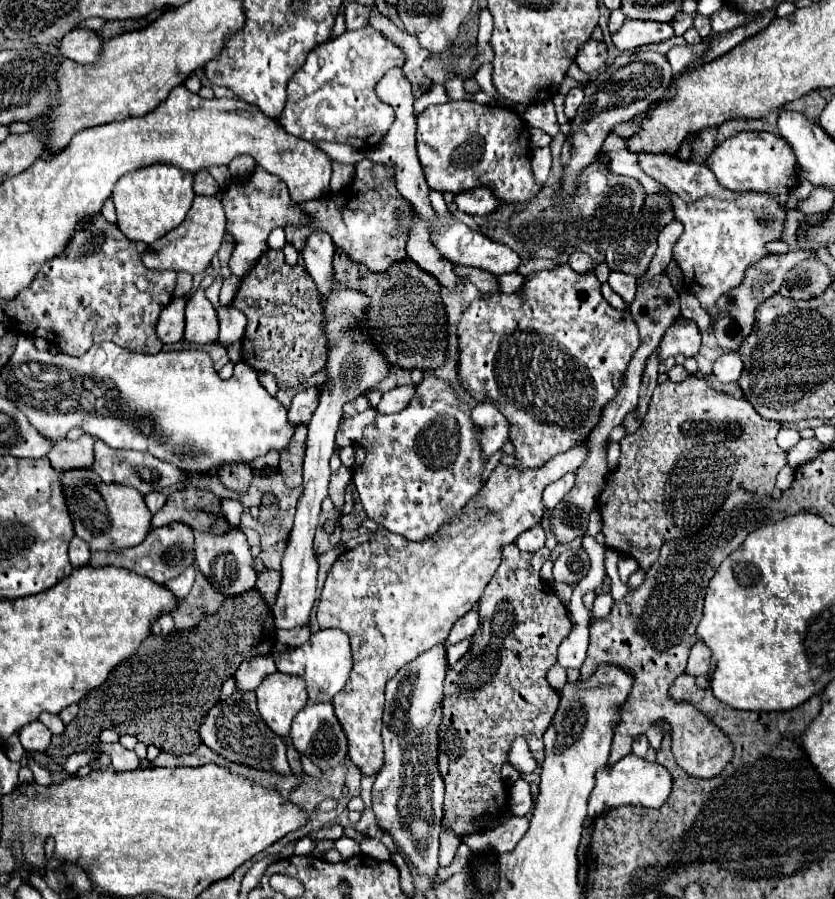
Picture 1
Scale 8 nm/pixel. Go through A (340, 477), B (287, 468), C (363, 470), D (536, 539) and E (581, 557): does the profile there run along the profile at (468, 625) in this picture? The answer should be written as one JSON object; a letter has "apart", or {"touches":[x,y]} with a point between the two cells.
{"A":"apart","B":"apart","C":"apart","D":"apart","E":"apart"}

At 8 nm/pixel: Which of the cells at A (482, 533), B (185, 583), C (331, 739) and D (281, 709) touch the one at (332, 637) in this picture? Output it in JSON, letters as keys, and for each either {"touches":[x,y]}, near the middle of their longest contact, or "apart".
{"A":{"touches":[351,655]},"B":"apart","C":{"touches":[321,702]},"D":{"touches":[301,679]}}

